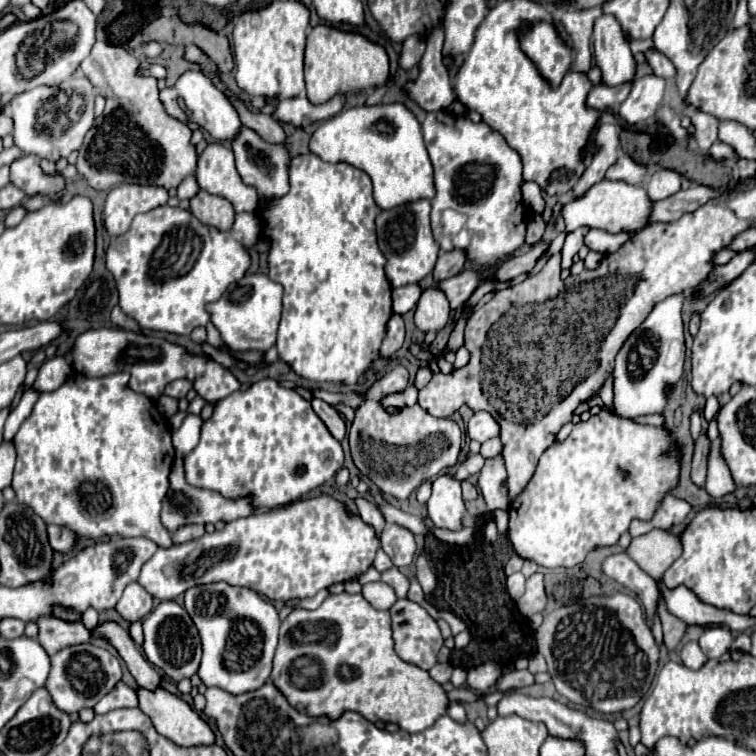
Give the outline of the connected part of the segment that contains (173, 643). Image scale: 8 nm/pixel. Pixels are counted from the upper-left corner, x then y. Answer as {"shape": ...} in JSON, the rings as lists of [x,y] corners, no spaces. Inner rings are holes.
{"shape":[[[161,601],[143,621],[145,631],[145,655],[147,659],[159,667],[173,681],[181,681],[183,677],[191,677],[199,669],[201,661],[201,641],[197,629],[189,617],[189,613],[175,601]]]}

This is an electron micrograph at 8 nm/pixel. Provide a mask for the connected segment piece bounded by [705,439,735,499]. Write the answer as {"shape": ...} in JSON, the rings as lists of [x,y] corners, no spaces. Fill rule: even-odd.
{"shape":[[[719,439],[713,441],[711,455],[709,455],[707,483],[705,483],[705,491],[707,491],[713,499],[719,499],[719,497],[735,491],[735,481],[733,481],[733,477],[731,477],[729,467],[725,465],[725,461],[723,461],[723,457],[721,457],[719,443],[721,443]]]}

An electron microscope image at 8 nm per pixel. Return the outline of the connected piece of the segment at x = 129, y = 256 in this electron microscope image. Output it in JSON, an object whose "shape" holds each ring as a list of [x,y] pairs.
{"shape":[[[161,205],[149,213],[141,213],[133,219],[131,223],[131,229],[125,233],[125,235],[119,235],[115,239],[111,239],[111,245],[107,249],[107,269],[113,273],[115,277],[115,283],[117,283],[117,291],[119,291],[119,307],[121,311],[127,315],[127,317],[133,317],[143,329],[149,329],[149,331],[161,331],[161,333],[173,333],[173,335],[189,335],[195,327],[201,327],[201,325],[207,325],[209,323],[209,313],[205,311],[205,305],[207,303],[213,303],[217,301],[225,289],[231,285],[231,283],[237,283],[245,271],[249,267],[249,255],[245,251],[245,247],[229,233],[221,233],[217,231],[215,227],[207,227],[203,225],[201,221],[197,221],[189,211],[183,211],[179,207],[169,207],[169,205]]]}

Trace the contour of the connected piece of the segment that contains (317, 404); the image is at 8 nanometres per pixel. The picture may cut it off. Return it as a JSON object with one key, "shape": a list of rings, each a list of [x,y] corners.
{"shape":[[[313,399],[311,405],[313,405],[315,413],[317,413],[317,415],[323,419],[323,423],[327,425],[327,429],[331,431],[331,435],[333,435],[335,439],[343,441],[345,435],[347,435],[347,427],[345,427],[345,421],[341,419],[341,415],[339,415],[331,405],[327,405],[327,403],[321,401],[321,399]]]}

